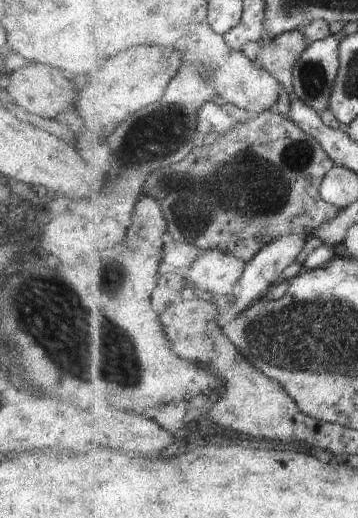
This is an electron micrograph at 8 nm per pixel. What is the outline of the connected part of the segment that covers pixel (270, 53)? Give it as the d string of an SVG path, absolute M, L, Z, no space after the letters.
M304 30L287 32L262 47L257 61L268 74L276 77L283 90L294 94L293 70L309 45Z

